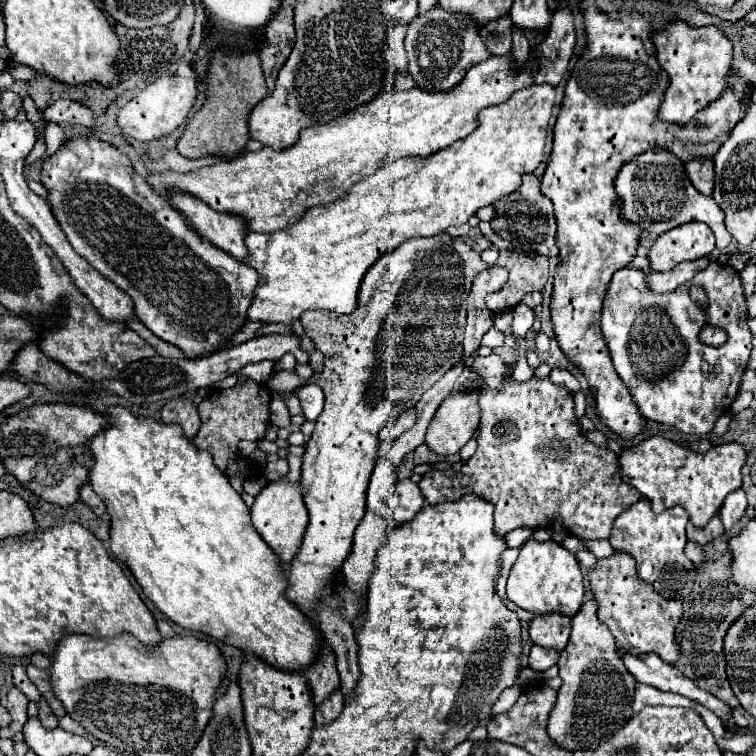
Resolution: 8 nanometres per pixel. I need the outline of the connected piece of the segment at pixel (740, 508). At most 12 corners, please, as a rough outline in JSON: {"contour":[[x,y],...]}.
{"contour":[[743,489],[727,495],[719,517],[729,531],[747,511]]}

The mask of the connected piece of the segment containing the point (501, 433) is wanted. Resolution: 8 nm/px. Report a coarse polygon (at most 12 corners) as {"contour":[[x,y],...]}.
{"contour":[[483,379],[479,445],[427,503],[475,493],[495,533],[609,539],[641,493],[549,379]]}

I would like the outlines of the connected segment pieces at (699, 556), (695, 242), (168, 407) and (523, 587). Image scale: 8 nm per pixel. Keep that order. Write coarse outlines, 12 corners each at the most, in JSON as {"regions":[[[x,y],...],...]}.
{"regions":[[[689,541],[685,553],[695,565],[705,559],[703,549]],[[699,221],[655,241],[653,271],[707,257],[715,235]],[[171,399],[161,409],[163,423],[179,425],[187,439],[201,427],[189,399]],[[529,539],[507,597],[531,613],[573,617],[583,573],[571,551]]]}

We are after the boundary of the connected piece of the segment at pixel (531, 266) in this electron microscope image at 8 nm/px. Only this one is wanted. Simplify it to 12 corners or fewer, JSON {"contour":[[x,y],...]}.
{"contour":[[517,251],[501,255],[507,285],[487,297],[495,313],[521,303],[525,293],[541,291],[549,261]]}

